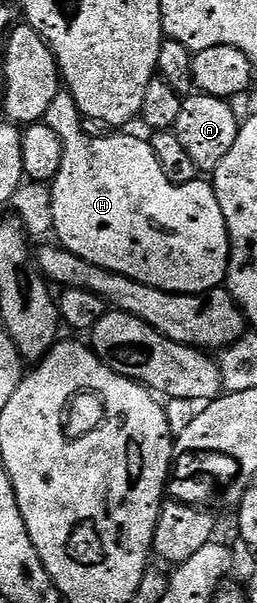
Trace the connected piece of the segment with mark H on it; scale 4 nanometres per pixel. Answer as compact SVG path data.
M68 92L52 100L46 118L54 120L63 104L72 111L70 118L53 127L62 137L66 155L51 189L53 233L58 234L62 249L100 268L169 290L171 294L204 294L219 289L225 283L226 266L230 263L230 237L226 234L224 212L220 212L213 185L205 180L183 186L170 182L168 176L164 176L164 168L160 168L160 160L156 160L156 152L148 144L106 146L110 145L107 139L88 136L80 128L84 115Z

